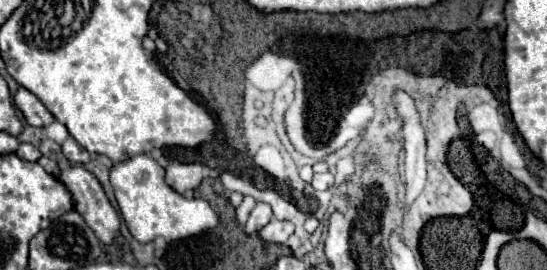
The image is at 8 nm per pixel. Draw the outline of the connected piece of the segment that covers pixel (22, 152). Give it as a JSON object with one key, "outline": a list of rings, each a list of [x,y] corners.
{"outline":[[[20,143],[16,155],[18,155],[20,159],[24,159],[24,161],[38,161],[38,159],[42,157],[42,153],[40,153],[36,147],[32,147],[30,143]]]}

